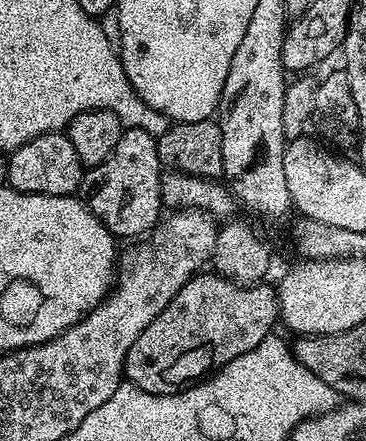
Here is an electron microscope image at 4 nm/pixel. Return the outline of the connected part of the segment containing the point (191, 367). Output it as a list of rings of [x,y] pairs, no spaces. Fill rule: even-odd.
[[[217,272],[206,273],[195,274],[181,288],[175,290],[164,312],[160,312],[160,316],[156,316],[156,320],[152,320],[152,324],[148,324],[148,328],[144,328],[140,336],[136,336],[122,365],[125,381],[129,385],[153,394],[172,394],[187,384],[205,379],[215,370],[228,365],[236,356],[250,352],[252,348],[256,348],[256,344],[271,337],[273,330],[270,329],[274,322],[276,326],[279,321],[278,295],[273,285],[243,284],[232,282]]]

